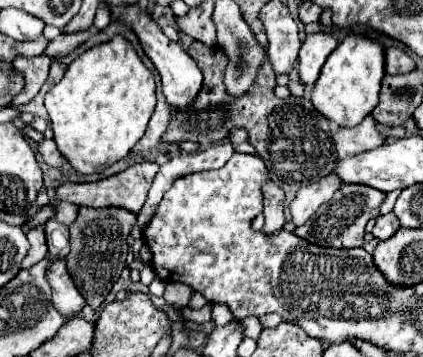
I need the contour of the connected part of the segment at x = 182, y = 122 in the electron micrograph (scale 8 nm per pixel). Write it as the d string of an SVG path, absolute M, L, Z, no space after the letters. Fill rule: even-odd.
M202 42L190 44L190 56L196 60L198 68L204 74L204 86L200 88L200 94L196 96L196 102L188 106L188 110L176 110L172 114L166 134L162 134L162 142L184 142L192 140L198 144L216 144L230 136L234 128L244 128L248 132L248 142L254 146L256 154L264 158L264 164L268 166L270 180L276 182L286 192L286 220L290 220L290 202L294 200L296 192L314 182L322 176L330 174L334 170L336 158L336 146L330 136L328 120L316 112L310 100L290 96L286 100L274 96L274 70L268 62L268 56L264 60L264 66L260 66L256 74L256 82L252 84L252 90L240 98L232 98L226 92L226 86L222 82L224 70L228 64L228 58L220 46L204 46Z

